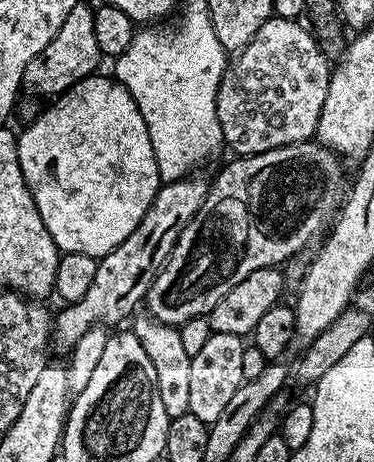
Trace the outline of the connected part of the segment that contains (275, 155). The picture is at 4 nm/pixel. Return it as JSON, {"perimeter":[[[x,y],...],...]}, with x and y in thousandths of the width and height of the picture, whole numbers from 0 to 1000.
{"perimeter":[[[845,303],[821,307],[794,307],[757,320],[735,320],[725,329],[703,329],[687,335],[660,335],[655,340],[626,340],[626,351],[612,351],[580,377],[580,387],[556,396],[556,420],[540,437],[540,446],[521,459],[516,472],[489,494],[487,506],[468,526],[463,543],[455,545],[452,558],[430,576],[409,613],[401,615],[398,628],[385,641],[382,662],[398,671],[396,686],[412,688],[420,697],[441,697],[452,706],[481,710],[500,693],[513,688],[551,686],[564,667],[575,667],[575,658],[586,658],[586,649],[596,649],[596,641],[607,641],[607,632],[618,632],[618,623],[628,623],[628,615],[639,615],[639,606],[660,606],[660,597],[671,597],[671,589],[693,589],[693,580],[714,580],[717,576],[749,578],[754,571],[770,569],[794,554],[794,548],[824,528],[834,515],[856,517],[861,509],[882,496],[885,483],[898,474],[914,437],[922,435],[928,418],[928,385],[922,394],[925,353],[914,348],[904,331],[877,318],[858,314]]]}

